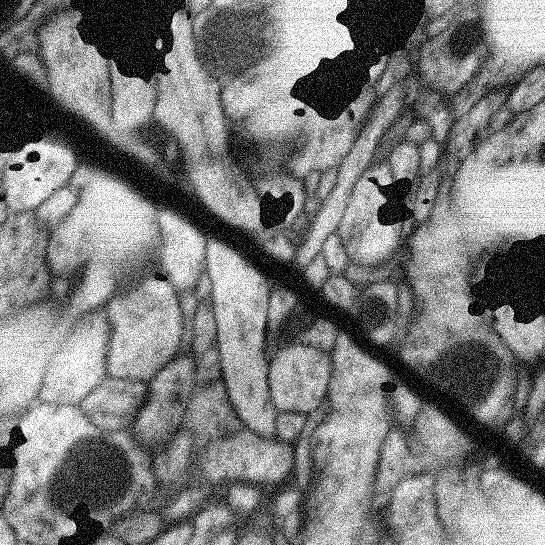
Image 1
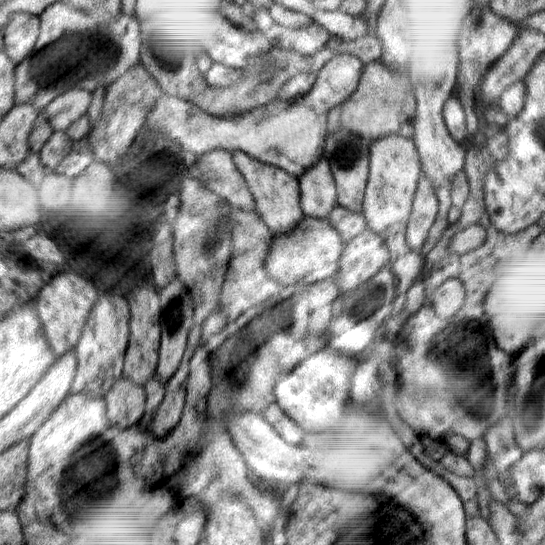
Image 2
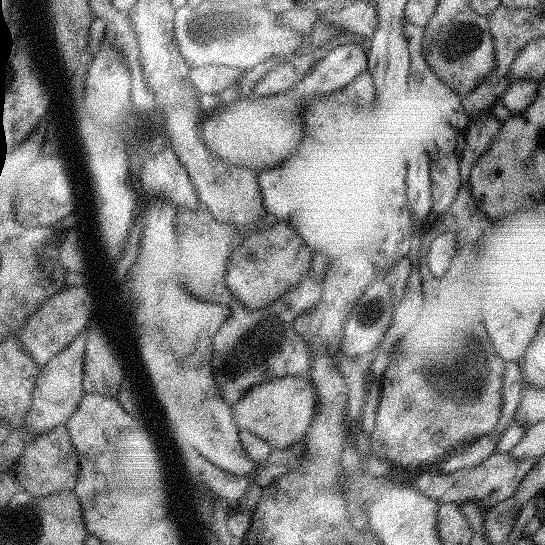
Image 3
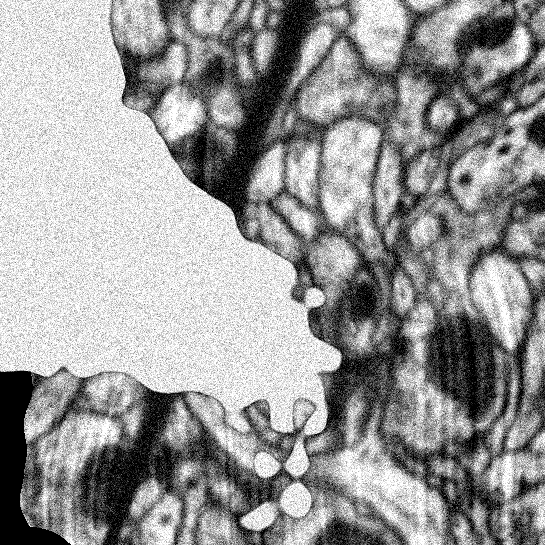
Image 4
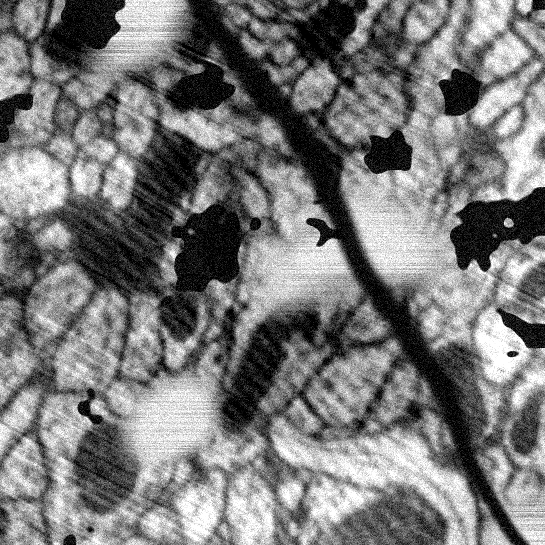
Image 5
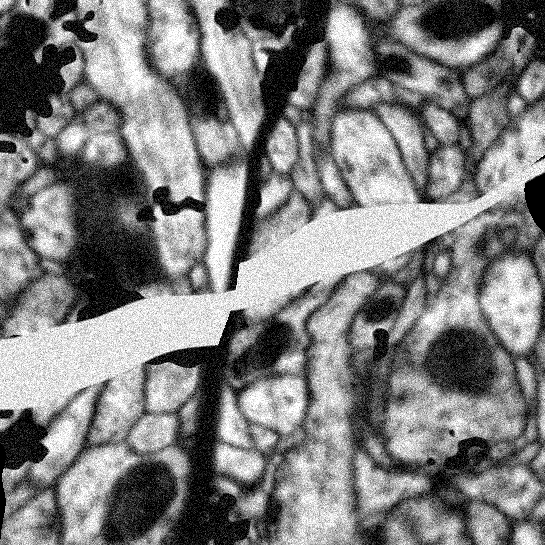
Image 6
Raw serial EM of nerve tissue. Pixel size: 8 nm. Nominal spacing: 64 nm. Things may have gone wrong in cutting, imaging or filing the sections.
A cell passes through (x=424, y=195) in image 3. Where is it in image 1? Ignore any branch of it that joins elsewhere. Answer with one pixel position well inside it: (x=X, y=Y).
(x=407, y=162)

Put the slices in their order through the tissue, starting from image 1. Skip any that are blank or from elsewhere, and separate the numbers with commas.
1, 6, 3, 4, 2, 5

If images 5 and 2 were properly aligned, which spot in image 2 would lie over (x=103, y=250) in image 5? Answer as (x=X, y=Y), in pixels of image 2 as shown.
(x=93, y=255)

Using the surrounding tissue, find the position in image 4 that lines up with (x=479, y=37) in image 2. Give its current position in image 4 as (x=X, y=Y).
(x=505, y=42)

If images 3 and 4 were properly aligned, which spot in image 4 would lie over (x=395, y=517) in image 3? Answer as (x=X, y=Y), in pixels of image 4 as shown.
(x=403, y=511)

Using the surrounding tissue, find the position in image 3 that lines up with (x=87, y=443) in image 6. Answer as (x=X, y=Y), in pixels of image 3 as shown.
(x=83, y=390)

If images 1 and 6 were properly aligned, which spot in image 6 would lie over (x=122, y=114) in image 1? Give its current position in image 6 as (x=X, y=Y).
(x=168, y=50)

